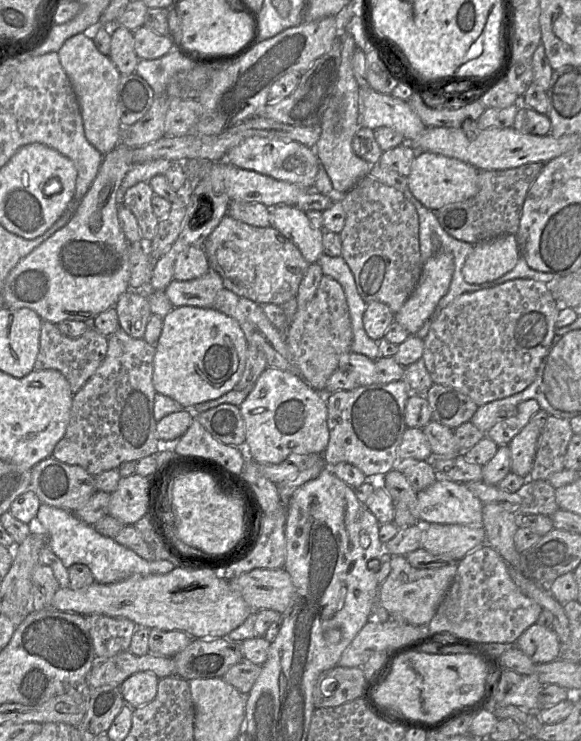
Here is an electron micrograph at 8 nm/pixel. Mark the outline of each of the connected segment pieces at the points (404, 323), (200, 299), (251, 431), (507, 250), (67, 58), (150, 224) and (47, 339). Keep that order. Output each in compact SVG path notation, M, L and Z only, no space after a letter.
M450 252L435 253L426 260L417 286L394 314L394 321L410 335L415 335L447 293L453 272L454 261Z
M209 270L200 278L193 280L179 281L173 279L164 289L164 293L173 307L213 308L216 294L223 288L220 275Z
M266 367L238 406L244 423L245 441L237 447L245 451L249 459L263 464L280 463L291 453L322 454L329 440L325 395L312 388L300 374Z
M512 234L503 235L473 245L473 250L466 258L462 268L464 280L471 284L480 284L501 277L511 271L520 258L517 239Z
M90 32L70 37L57 53L76 95L85 137L104 156L121 142L122 125L118 108L118 83L121 74L110 57L97 49Z
M138 182L128 188L122 198L122 204L131 211L137 221L141 241L144 243L149 243L153 239L159 221L151 206L153 194L149 183Z
M42 321L39 352L34 363L34 370L57 370L69 383L73 394L77 393L103 361L107 352L107 338L90 326L77 338L64 336L57 324Z

